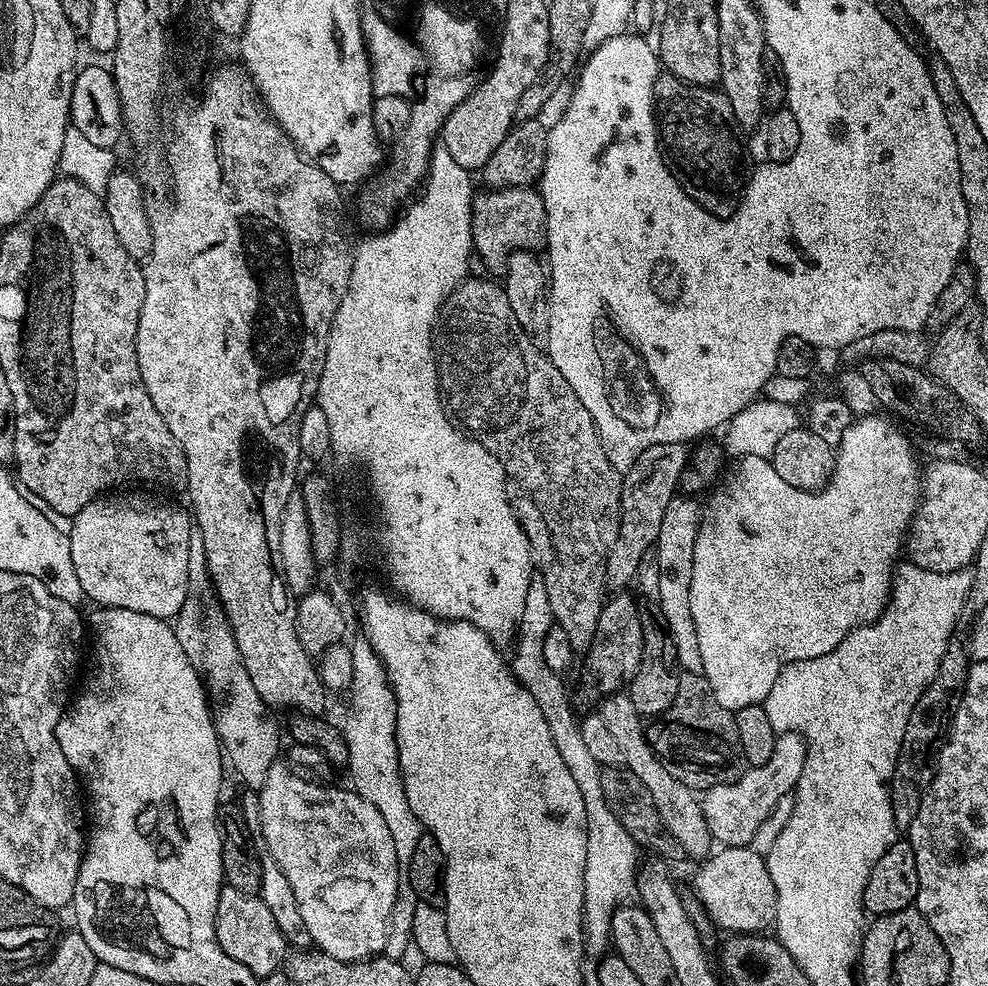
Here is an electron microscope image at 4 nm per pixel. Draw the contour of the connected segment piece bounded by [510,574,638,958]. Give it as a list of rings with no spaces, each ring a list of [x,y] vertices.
[[[539,574],[533,575],[526,590],[526,607],[522,610],[520,625],[516,627],[514,647],[510,652],[510,667],[516,681],[530,694],[534,694],[534,702],[538,702],[538,710],[542,710],[542,718],[546,718],[546,726],[550,726],[550,738],[554,738],[554,746],[558,746],[558,754],[562,762],[566,762],[566,770],[574,777],[582,798],[586,802],[586,870],[584,871],[584,950],[589,957],[600,958],[609,951],[610,922],[617,908],[627,905],[633,899],[636,890],[636,873],[638,846],[630,834],[626,834],[626,826],[618,822],[618,818],[608,809],[602,797],[600,774],[602,765],[590,754],[586,741],[582,739],[578,715],[572,710],[568,701],[568,692],[564,689],[561,673],[550,670],[546,666],[546,654],[542,654],[542,642],[546,642],[546,634],[554,627],[550,597],[546,595],[546,582],[542,582]]]

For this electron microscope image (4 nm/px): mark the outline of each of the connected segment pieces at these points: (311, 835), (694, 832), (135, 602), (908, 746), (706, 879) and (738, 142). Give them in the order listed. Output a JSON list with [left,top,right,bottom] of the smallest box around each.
[[258,762,398,964],[598,694,714,862],[68,490,194,621],[888,638,970,830],[692,846,776,934],[652,74,749,218]]

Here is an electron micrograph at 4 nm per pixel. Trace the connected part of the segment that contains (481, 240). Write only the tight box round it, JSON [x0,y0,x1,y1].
[470,187,546,274]

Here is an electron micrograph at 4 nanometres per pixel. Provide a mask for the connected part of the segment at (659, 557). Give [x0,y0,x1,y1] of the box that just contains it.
[654,494,702,673]

